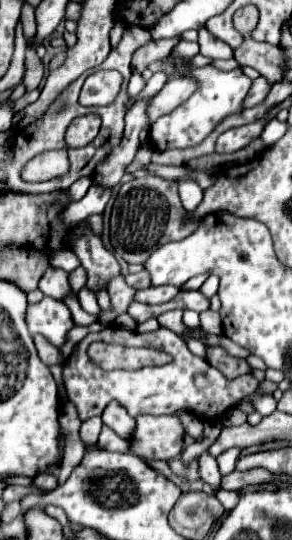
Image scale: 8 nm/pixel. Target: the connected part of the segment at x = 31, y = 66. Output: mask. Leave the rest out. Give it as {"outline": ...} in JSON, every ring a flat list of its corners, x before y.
{"outline":[[28,46,28,52,26,52,26,74,24,74,24,84,26,84,26,92,34,90,40,80,42,80,42,74,44,74,44,68,42,68,42,60,36,56,36,52]]}

